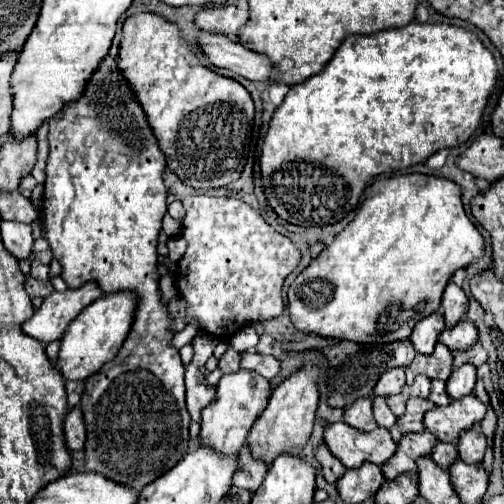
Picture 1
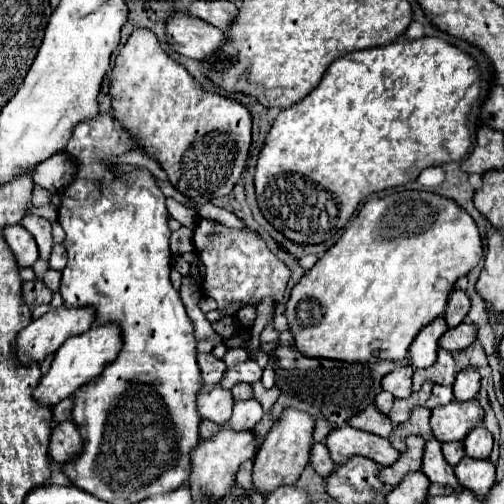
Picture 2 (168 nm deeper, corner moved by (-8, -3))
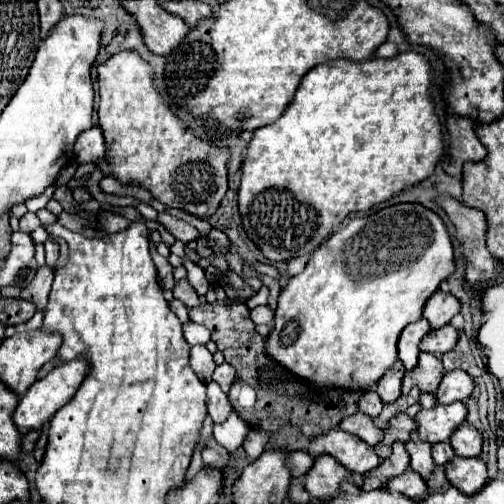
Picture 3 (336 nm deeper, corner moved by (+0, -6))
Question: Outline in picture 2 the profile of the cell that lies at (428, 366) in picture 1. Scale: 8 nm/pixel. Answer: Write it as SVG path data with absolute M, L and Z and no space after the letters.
M440 349L438 361L432 367L414 371L414 391L418 391L426 379L430 379L432 383L440 383L440 385L452 385L456 379L456 373L458 371L456 371L452 353L448 353L446 349Z

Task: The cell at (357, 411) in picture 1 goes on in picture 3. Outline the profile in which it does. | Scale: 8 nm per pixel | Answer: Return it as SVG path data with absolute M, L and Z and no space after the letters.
M356 412L354 416L344 418L344 422L340 422L340 430L362 438L370 446L376 446L384 438L384 432L380 428L376 428L372 418L364 412Z

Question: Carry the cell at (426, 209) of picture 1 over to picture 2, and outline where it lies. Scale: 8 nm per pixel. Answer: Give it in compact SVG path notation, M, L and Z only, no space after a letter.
M410 189L392 193L392 195L380 197L380 199L368 199L362 205L356 219L350 221L344 235L324 253L324 257L320 257L316 261L316 265L298 281L298 285L290 293L290 299L286 303L286 317L288 317L290 331L294 333L296 349L300 349L300 353L304 353L308 357L328 357L328 359L340 359L340 361L350 361L350 363L354 363L354 361L364 363L364 359L370 359L370 357L390 359L390 361L408 359L410 347L412 347L412 341L416 339L416 335L428 323L432 323L436 317L440 317L446 311L448 295L454 291L456 279L466 275L472 267L476 267L478 261L482 259L482 255L484 255L484 251L482 251L480 231L478 231L474 219L454 199L448 199L448 197L430 193L430 191L410 191Z

